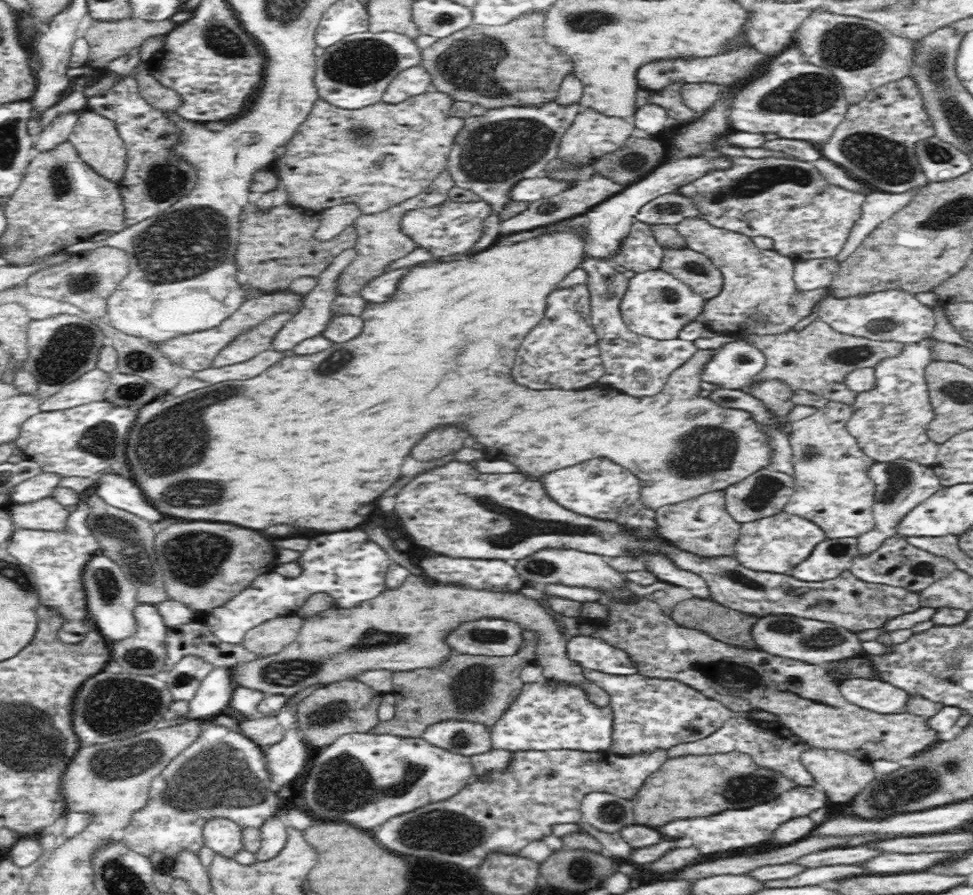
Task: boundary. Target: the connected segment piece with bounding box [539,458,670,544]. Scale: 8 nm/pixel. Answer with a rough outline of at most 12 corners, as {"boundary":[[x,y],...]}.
{"boundary":[[594,458],[548,472],[546,496],[613,522],[639,542],[670,543],[630,471]]}

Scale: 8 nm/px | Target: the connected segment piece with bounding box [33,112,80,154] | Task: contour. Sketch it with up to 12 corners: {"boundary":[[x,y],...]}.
{"boundary":[[80,112],[60,114],[33,139],[33,150],[50,152],[69,142]]}

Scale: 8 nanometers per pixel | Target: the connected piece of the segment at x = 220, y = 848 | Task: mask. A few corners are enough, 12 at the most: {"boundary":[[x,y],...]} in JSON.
{"boundary":[[226,817],[203,826],[205,845],[234,858],[243,849],[242,827]]}

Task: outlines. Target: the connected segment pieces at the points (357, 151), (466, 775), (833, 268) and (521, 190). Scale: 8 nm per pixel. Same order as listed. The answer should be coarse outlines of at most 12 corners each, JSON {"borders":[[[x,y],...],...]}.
{"borders":[[[438,90],[319,97],[272,168],[289,202],[362,214],[447,170],[464,118]],[[344,734],[299,798],[364,830],[444,801],[472,757],[422,738]],[[836,257],[794,262],[797,292],[830,289]],[[550,177],[523,178],[507,194],[514,202],[532,202],[564,190]]]}

